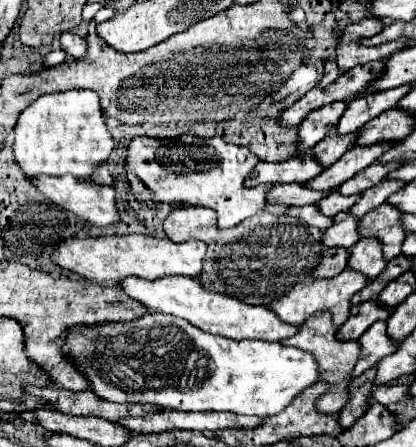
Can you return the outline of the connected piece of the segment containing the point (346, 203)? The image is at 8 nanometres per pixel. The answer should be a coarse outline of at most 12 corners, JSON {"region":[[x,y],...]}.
{"region":[[333,191],[319,201],[323,215],[349,211],[359,195],[345,197]]}

